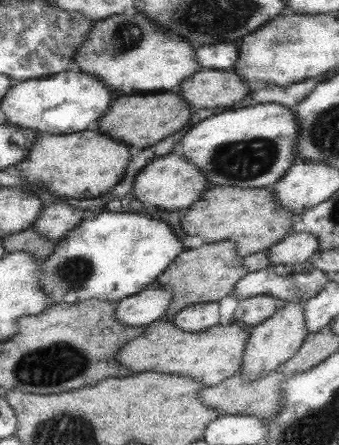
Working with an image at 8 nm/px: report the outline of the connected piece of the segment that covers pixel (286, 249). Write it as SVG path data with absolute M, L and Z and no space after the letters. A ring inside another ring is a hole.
M311 232L287 233L266 249L268 265L303 263L309 260L317 247L317 236L313 236Z

